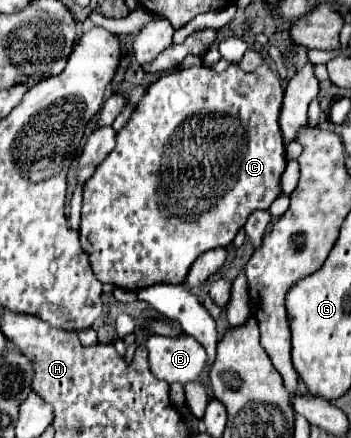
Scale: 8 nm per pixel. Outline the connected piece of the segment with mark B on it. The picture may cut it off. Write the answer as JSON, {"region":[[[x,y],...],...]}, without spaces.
{"region":[[[185,333],[177,339],[161,337],[161,335],[149,335],[145,345],[149,349],[151,371],[157,379],[163,379],[167,383],[181,383],[181,385],[201,381],[201,375],[205,373],[205,365],[207,365],[207,353],[193,337],[189,337]]]}

